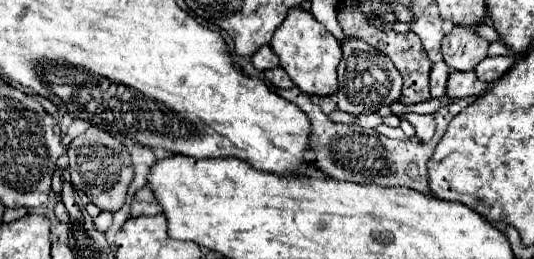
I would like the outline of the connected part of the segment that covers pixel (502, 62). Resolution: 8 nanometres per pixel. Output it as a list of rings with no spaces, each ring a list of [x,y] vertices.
[[[497,56],[497,58],[483,58],[477,66],[475,66],[475,74],[477,78],[481,78],[487,84],[497,82],[515,62],[515,56]]]

